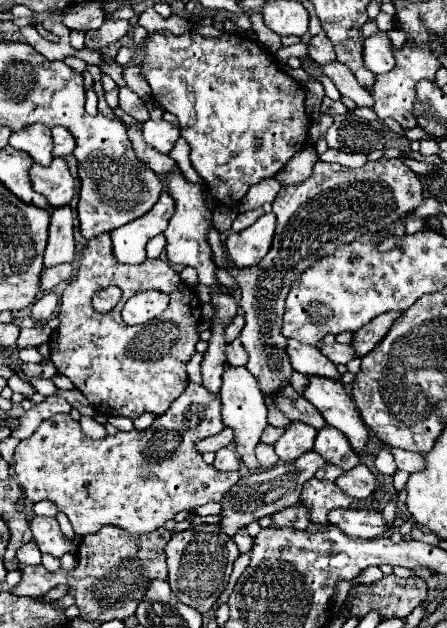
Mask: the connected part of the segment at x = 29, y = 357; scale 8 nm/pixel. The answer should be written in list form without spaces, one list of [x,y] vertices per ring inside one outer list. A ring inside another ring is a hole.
[[[19,348],[19,360],[21,362],[43,362],[43,358],[41,358],[41,354],[37,352],[37,348]]]

